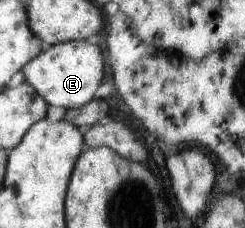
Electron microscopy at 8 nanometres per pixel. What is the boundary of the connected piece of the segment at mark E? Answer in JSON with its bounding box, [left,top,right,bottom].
[22,40,103,109]

